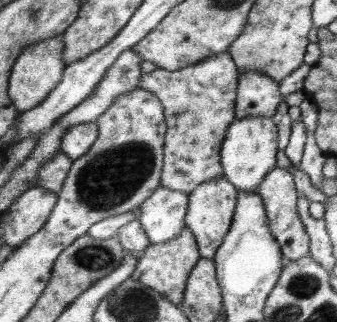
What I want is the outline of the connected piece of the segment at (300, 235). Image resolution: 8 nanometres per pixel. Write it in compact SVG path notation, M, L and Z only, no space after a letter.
M273 168L263 182L257 188L257 194L263 199L267 222L273 238L279 243L281 253L283 254L284 265L285 261L295 261L302 257L309 256L310 242L304 226L298 214L297 197L299 193L295 189L294 172L287 169Z

